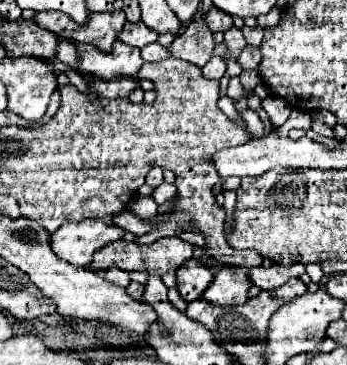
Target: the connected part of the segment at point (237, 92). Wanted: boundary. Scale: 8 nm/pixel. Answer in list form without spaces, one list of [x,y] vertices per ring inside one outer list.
[[[233,77],[233,79],[229,81],[227,95],[233,99],[233,103],[237,103],[241,97],[249,97],[249,93],[247,93],[247,91],[241,87],[241,83],[239,83],[239,79],[237,79],[237,77]]]

